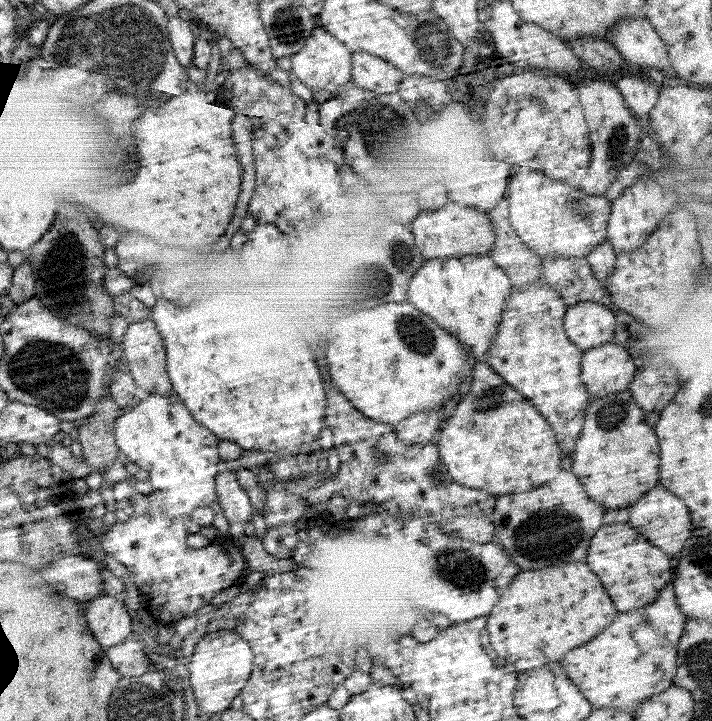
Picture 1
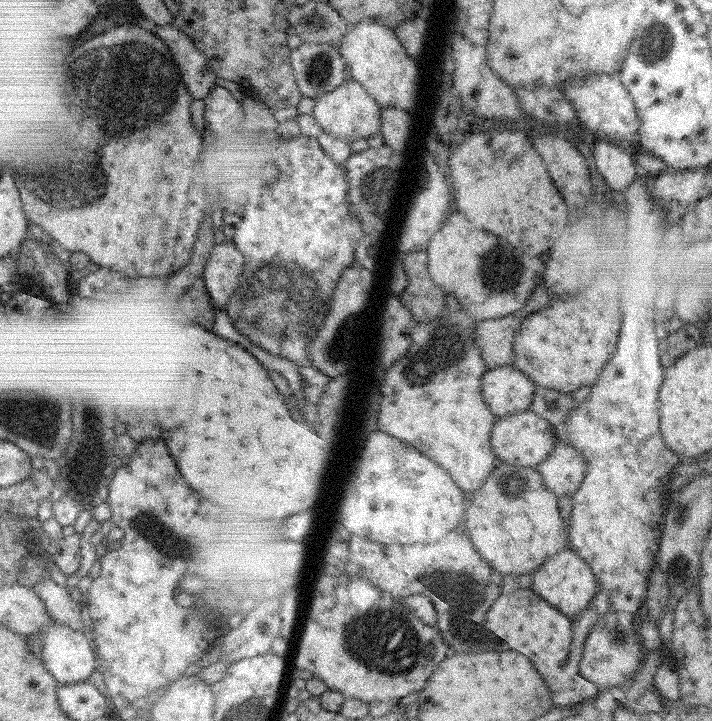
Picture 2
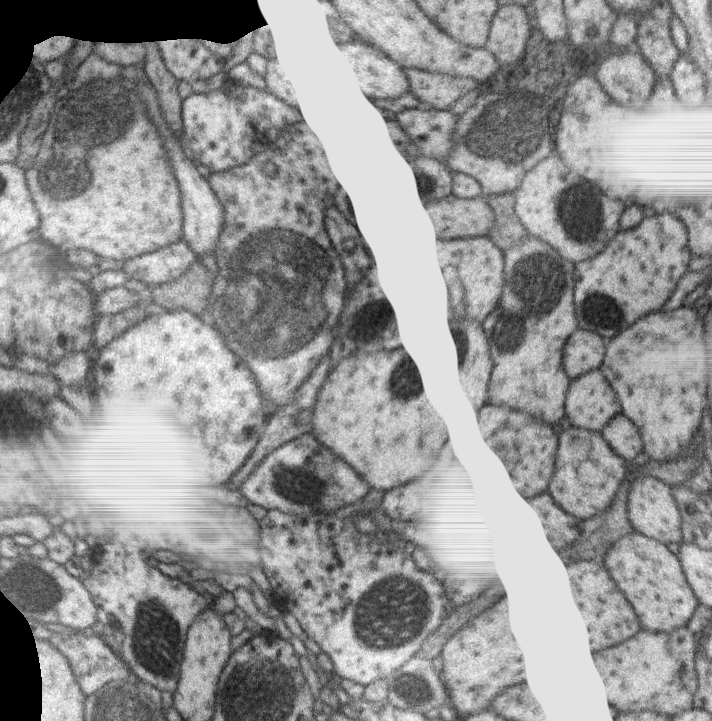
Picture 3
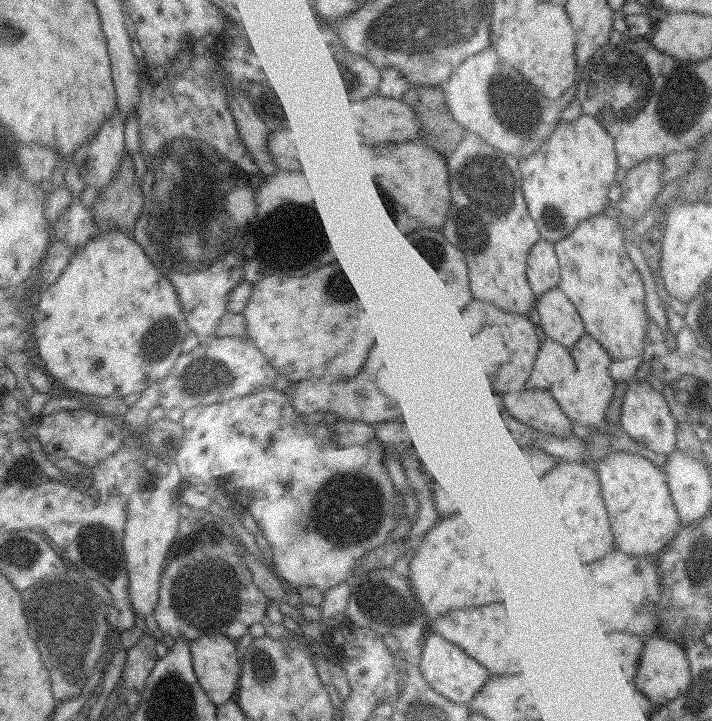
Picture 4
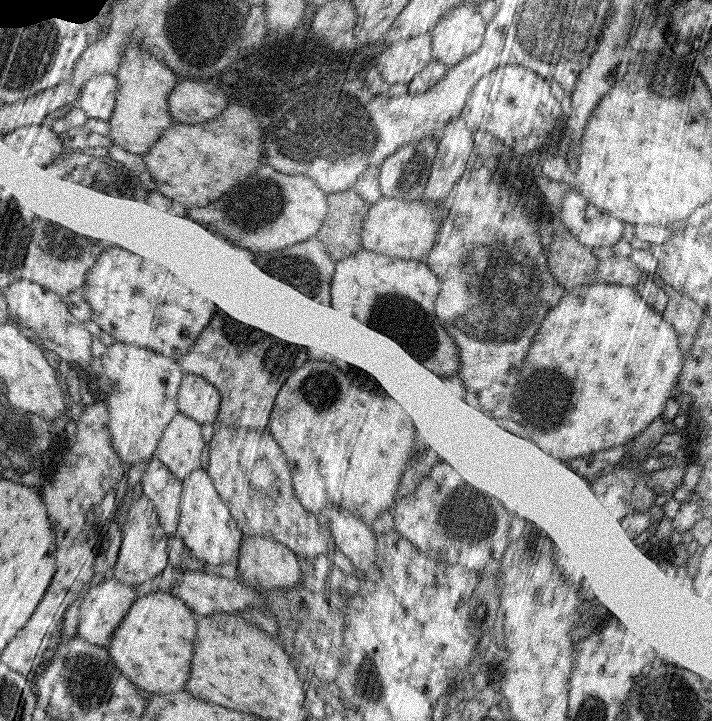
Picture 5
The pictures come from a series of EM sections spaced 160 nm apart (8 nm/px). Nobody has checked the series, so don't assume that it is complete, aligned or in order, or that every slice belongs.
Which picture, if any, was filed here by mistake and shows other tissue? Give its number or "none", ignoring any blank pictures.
none

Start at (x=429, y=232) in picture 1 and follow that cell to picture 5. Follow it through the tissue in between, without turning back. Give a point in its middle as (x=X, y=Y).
(x=397, y=231)

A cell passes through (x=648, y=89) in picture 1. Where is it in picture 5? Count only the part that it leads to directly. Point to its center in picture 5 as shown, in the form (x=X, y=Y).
(x=95, y=102)

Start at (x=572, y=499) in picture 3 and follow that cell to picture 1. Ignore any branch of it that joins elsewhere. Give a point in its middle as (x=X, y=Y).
(x=617, y=459)

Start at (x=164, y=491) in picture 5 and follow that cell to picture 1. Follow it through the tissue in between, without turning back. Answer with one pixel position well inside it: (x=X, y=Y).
(x=656, y=382)

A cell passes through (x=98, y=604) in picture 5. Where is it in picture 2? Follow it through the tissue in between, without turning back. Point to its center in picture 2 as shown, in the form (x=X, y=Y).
(x=611, y=657)

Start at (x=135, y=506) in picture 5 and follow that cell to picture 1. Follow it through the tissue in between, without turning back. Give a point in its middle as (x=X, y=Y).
(x=664, y=520)

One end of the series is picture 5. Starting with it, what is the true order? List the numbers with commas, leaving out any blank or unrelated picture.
5, 4, 3, 2, 1

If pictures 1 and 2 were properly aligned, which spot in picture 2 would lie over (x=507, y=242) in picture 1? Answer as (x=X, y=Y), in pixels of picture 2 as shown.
(x=425, y=299)

